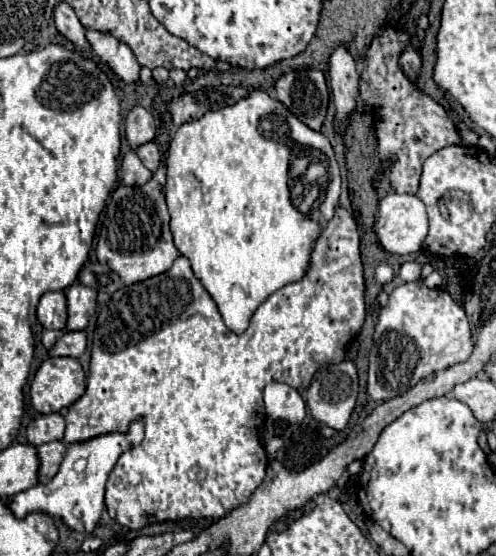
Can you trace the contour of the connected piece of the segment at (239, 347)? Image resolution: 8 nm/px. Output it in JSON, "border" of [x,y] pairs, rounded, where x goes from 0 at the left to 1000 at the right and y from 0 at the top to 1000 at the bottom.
{"border":[[[679,367],[679,378],[675,378],[675,388],[659,399],[659,410],[651,414],[651,421],[635,435],[635,446],[627,453],[627,468],[623,468],[623,482],[619,482],[615,496],[607,504],[587,507],[587,511],[563,518],[558,525],[550,525],[510,561],[502,590],[490,601],[470,601],[450,583],[450,572],[442,568],[442,558],[433,554],[433,543],[425,540],[425,529],[409,518],[409,511],[401,511],[397,496],[385,486],[381,468],[373,460],[361,460],[337,489],[329,489],[321,496],[308,496],[300,504],[264,511],[264,514],[248,514],[204,554],[200,572],[196,572],[192,604],[188,604],[183,673],[175,680],[175,701],[147,730],[139,730],[139,737],[131,745],[135,773],[131,773],[127,795],[143,799],[143,795],[163,795],[163,791],[175,791],[175,788],[188,788],[188,784],[200,784],[200,781],[216,781],[216,777],[252,777],[260,770],[260,759],[288,748],[292,752],[292,791],[276,806],[264,806],[252,817],[244,817],[236,838],[228,842],[228,849],[220,853],[216,863],[212,910],[222,932],[240,939],[244,946],[260,950],[260,953],[280,953],[280,950],[288,950],[304,939],[333,939],[333,935],[369,935],[369,932],[429,932],[429,935],[438,935],[438,932],[454,928],[462,917],[498,903],[498,896],[514,885],[514,878],[534,860],[538,817],[534,817],[534,806],[526,802],[522,781],[518,781],[518,764],[528,764],[534,759],[530,750],[534,748],[534,741],[530,741],[530,698],[534,698],[534,691],[550,687],[550,683],[575,683],[575,691],[583,691],[587,698],[599,698],[599,701],[603,698],[623,698],[631,673],[647,658],[683,655],[692,647],[704,612],[728,594],[732,579],[736,579],[736,509],[726,457],[726,423],[712,388],[696,374],[688,374],[683,367]]]}

